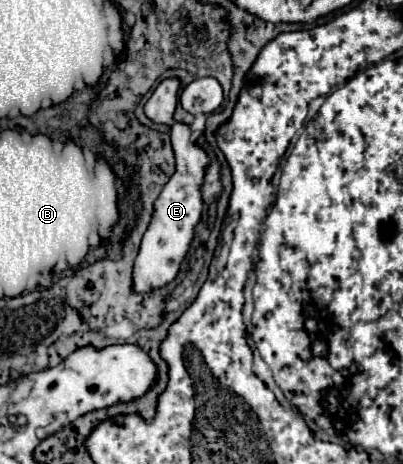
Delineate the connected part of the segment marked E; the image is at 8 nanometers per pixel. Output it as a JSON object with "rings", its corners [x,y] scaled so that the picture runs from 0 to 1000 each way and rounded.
{"rings":[[[444,263],[424,267],[424,306],[439,341],[439,371],[424,379],[424,388],[400,409],[400,422],[380,440],[380,466],[355,509],[355,539],[345,539],[345,552],[335,560],[335,582],[330,582],[335,629],[400,621],[439,595],[449,560],[459,556],[469,526],[479,517],[479,496],[499,474],[499,448],[504,448],[499,392],[519,341],[509,336],[504,319],[469,306],[469,293],[474,293],[474,276],[464,267],[444,267]]]}

